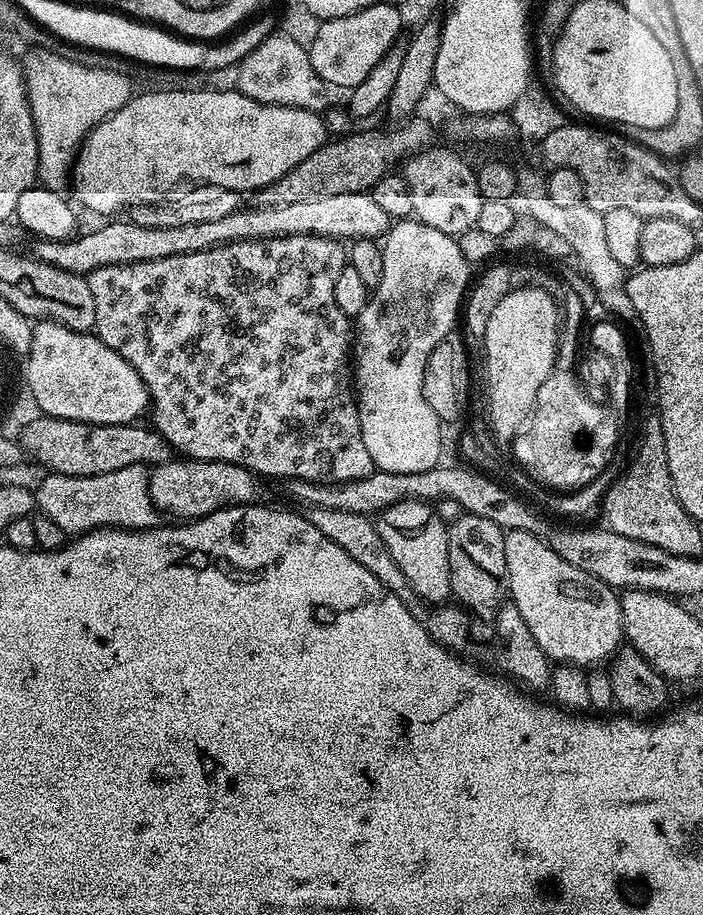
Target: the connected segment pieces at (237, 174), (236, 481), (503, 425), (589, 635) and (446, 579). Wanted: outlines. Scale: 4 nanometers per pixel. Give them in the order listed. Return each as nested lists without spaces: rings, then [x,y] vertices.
[[[238,90],[232,92],[148,92],[145,96],[133,95],[126,106],[122,106],[113,116],[102,121],[84,137],[84,143],[80,145],[80,151],[76,153],[74,161],[74,171],[70,176],[71,191],[76,191],[75,203],[81,209],[89,208],[92,212],[104,216],[100,218],[112,218],[115,212],[120,212],[123,208],[132,208],[141,200],[144,204],[152,204],[156,200],[156,184],[176,184],[179,180],[205,180],[208,184],[213,184],[213,189],[227,190],[241,194],[255,193],[257,190],[265,188],[268,184],[273,184],[278,178],[282,178],[294,166],[298,166],[306,158],[321,148],[328,140],[327,123],[325,119],[316,112],[302,110],[301,108],[291,108],[290,106],[274,106],[273,104],[263,104],[254,98],[244,96]]]
[[[173,458],[164,464],[155,465],[148,478],[148,497],[161,513],[173,512],[184,522],[198,520],[223,508],[237,504],[254,504],[264,492],[261,477],[249,468],[227,464],[221,460],[189,460]]]
[[[529,287],[511,289],[486,322],[486,334],[482,347],[488,357],[484,360],[484,372],[488,375],[488,414],[486,420],[491,427],[492,435],[497,441],[512,442],[520,435],[526,421],[532,415],[539,387],[553,372],[557,358],[558,309],[555,299],[546,290]]]
[[[508,532],[504,541],[511,603],[518,606],[518,614],[522,614],[526,626],[530,626],[530,634],[534,634],[534,642],[538,642],[540,649],[548,655],[549,661],[559,662],[561,665],[576,665],[583,670],[603,665],[600,663],[604,659],[605,663],[621,647],[624,634],[617,589],[578,570],[578,566],[570,566],[566,558],[559,556],[539,536],[529,532]]]
[[[403,500],[379,513],[375,522],[382,542],[386,542],[386,550],[390,550],[394,562],[398,562],[398,570],[406,574],[406,582],[410,582],[425,605],[445,603],[452,596],[448,525],[441,520],[435,507],[426,500]]]

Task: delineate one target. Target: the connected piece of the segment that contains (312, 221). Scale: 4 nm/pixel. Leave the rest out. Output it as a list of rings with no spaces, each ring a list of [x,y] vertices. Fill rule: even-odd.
[[[347,192],[346,194],[322,196],[315,200],[303,200],[302,202],[290,202],[286,206],[270,206],[262,208],[252,207],[254,210],[243,207],[239,212],[226,214],[226,218],[218,218],[218,222],[171,222],[159,228],[156,224],[112,224],[116,222],[104,222],[101,228],[93,232],[77,235],[70,240],[40,240],[33,248],[31,255],[37,260],[58,266],[67,272],[73,272],[82,277],[87,277],[89,272],[102,266],[114,266],[115,264],[137,264],[138,262],[150,262],[160,258],[170,258],[178,254],[194,254],[202,250],[217,248],[230,242],[239,240],[269,240],[275,236],[293,236],[294,234],[306,234],[332,239],[357,240],[357,239],[379,239],[387,235],[391,228],[392,218],[384,210],[379,209],[369,193]]]

